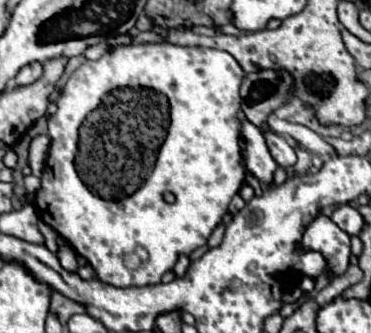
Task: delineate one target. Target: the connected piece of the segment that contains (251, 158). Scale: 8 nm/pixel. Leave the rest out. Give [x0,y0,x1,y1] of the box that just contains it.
[240,119,278,185]

